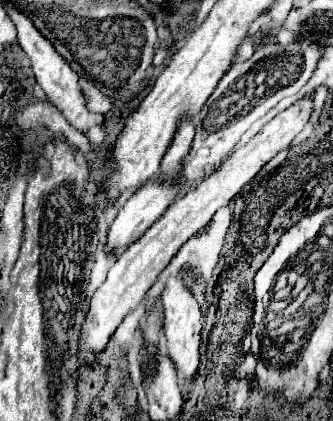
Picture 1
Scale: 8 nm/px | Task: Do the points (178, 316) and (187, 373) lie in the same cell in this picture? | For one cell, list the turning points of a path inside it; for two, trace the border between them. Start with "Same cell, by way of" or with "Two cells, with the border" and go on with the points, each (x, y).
Same cell, by way of (189, 340)

